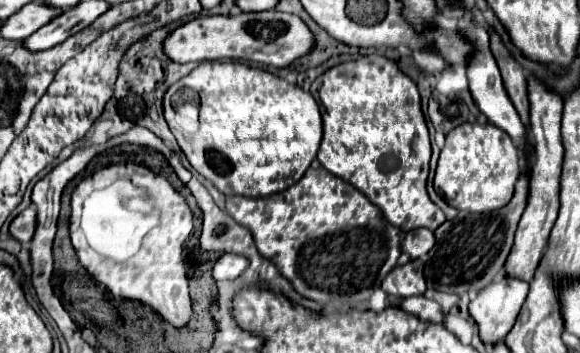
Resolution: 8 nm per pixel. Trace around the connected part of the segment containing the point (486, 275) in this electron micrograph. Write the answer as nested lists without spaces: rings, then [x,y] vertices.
[[[523,173],[517,181],[515,195],[507,207],[491,215],[459,213],[455,219],[445,221],[435,231],[435,247],[429,251],[429,261],[425,265],[427,285],[453,295],[475,295],[485,285],[489,285],[505,265],[505,259],[509,257],[517,223],[527,205],[527,191],[527,175]]]

